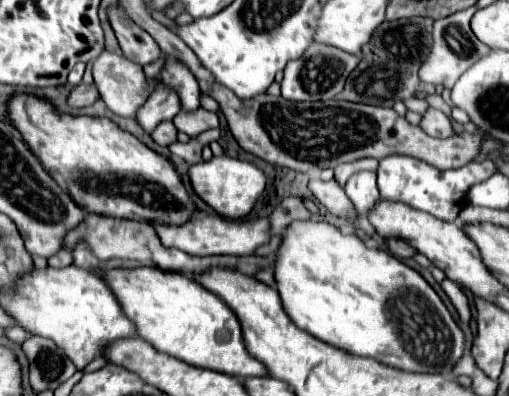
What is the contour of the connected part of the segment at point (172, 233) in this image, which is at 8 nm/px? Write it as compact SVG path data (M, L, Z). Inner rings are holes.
M196 213L192 223L184 223L184 227L164 227L164 223L152 223L156 227L156 235L160 235L160 243L164 247L180 247L180 251L188 255L252 255L256 247L268 243L268 219L256 221L232 221L220 215L202 215Z

